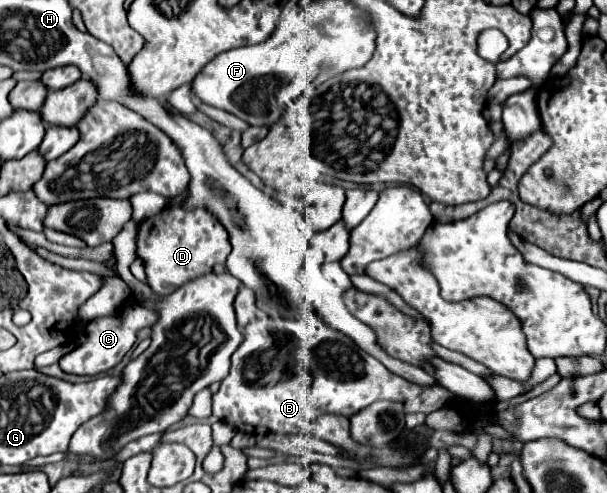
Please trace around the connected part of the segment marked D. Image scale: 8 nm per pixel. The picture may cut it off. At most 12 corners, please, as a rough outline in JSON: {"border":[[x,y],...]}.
{"border":[[187,189],[139,223],[145,283],[169,295],[231,253]]}

